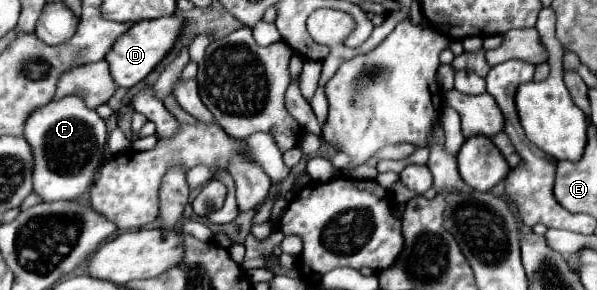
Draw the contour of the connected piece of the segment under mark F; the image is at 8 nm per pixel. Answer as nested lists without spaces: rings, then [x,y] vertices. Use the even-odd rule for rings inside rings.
[[[69,96],[37,108],[27,118],[27,130],[23,136],[35,152],[33,190],[45,202],[79,198],[91,186],[93,174],[103,158],[107,128],[103,118],[95,110],[89,110],[83,100]]]

